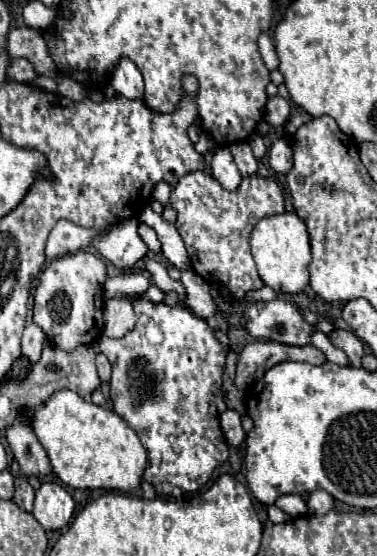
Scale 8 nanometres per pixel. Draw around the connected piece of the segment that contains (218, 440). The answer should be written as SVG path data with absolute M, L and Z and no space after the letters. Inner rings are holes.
M140 293L126 299L132 301L138 317L136 327L122 339L100 335L94 343L94 351L104 353L112 363L110 399L114 403L114 411L134 429L148 451L144 481L152 483L160 495L182 501L186 495L200 491L210 481L214 469L228 459L228 443L220 431L218 411L214 405L214 395L222 387L226 353L212 333L214 329L204 319L188 313L188 309L162 307L144 299Z

